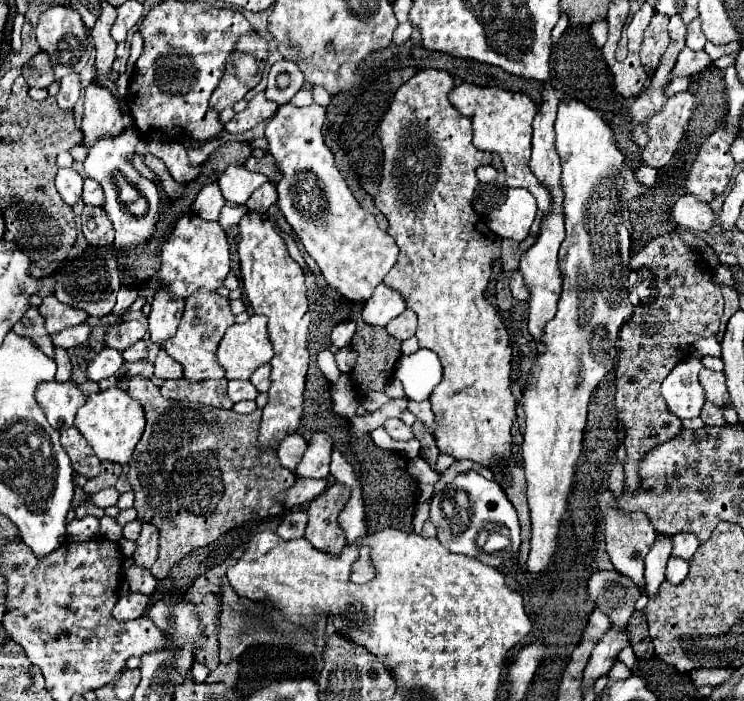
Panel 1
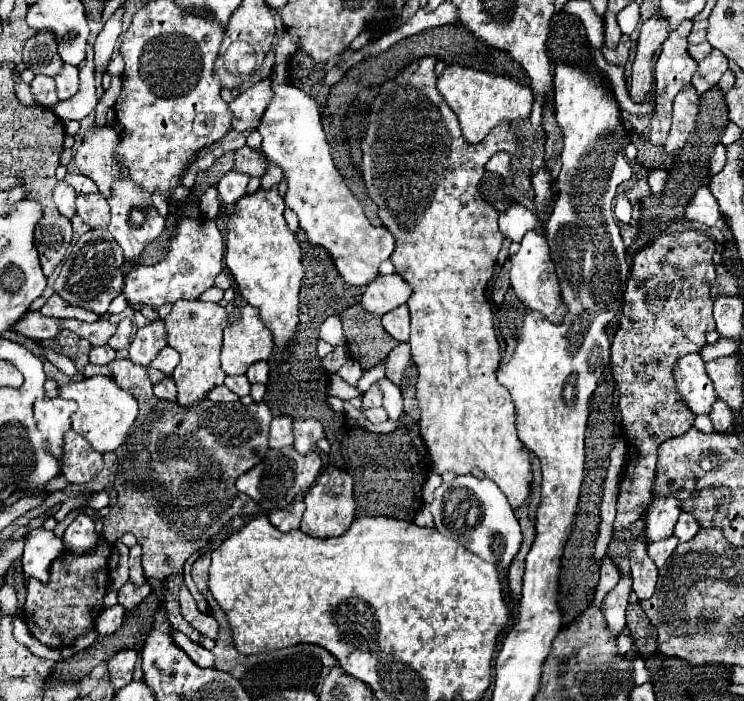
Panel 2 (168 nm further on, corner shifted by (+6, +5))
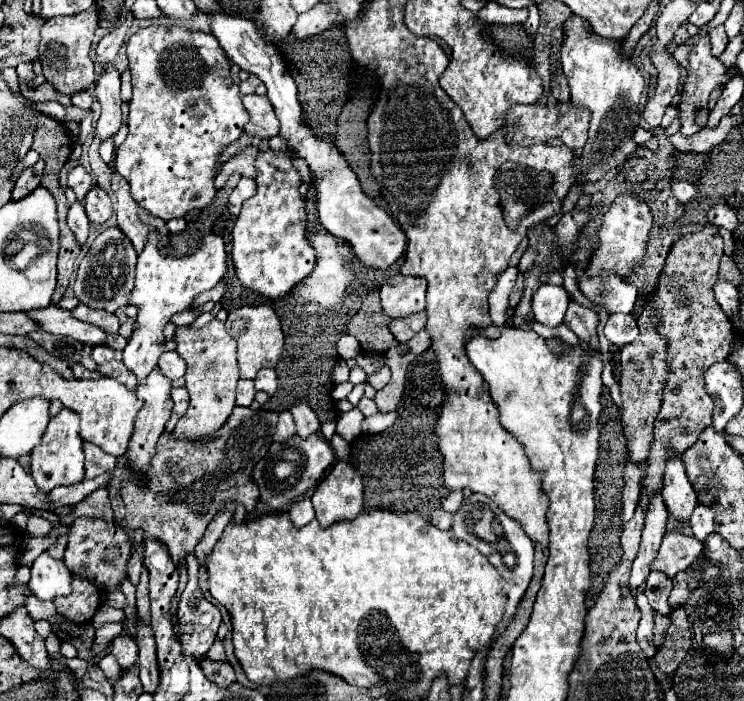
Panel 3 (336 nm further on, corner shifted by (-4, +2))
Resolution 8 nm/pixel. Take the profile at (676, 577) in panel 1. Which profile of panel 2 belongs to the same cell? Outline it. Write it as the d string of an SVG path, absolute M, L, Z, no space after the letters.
M672 535L670 539L664 539L664 541L658 541L658 543L650 543L648 545L648 555L650 559L656 563L656 567L662 567L666 563L666 559L672 555L672 551L676 549L680 541Z

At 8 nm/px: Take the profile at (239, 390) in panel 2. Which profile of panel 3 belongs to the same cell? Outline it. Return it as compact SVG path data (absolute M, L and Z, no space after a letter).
M238 380L238 390L236 390L236 404L238 406L250 406L254 400L256 388L254 380Z

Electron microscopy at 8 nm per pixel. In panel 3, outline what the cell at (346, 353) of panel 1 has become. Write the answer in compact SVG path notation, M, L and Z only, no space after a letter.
M338 360L336 366L334 366L334 370L332 370L332 380L334 380L336 384L340 384L340 382L348 380L348 374L350 374L350 368L346 366L346 362L344 362L344 360Z

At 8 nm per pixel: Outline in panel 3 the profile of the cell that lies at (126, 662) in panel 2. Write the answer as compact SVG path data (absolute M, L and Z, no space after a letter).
M120 634L112 642L112 654L116 656L122 670L130 670L138 660L138 646L128 634Z

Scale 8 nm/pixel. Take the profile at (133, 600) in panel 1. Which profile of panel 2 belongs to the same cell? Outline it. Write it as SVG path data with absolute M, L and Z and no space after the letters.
M118 605L108 607L98 615L96 631L98 631L98 635L112 635L116 629L122 627L122 621L124 621L122 607L118 607Z

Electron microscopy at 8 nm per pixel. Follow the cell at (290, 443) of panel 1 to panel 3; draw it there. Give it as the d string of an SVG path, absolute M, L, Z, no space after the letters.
M282 412L280 420L278 420L278 426L276 426L276 432L274 432L274 442L286 442L292 436L296 436L296 426L294 426L292 414Z

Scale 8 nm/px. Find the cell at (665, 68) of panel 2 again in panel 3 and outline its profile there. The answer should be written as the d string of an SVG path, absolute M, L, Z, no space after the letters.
M706 34L690 36L690 54L688 54L688 70L682 84L682 102L678 108L680 118L680 134L684 138L698 132L694 122L696 108L706 108L710 92L724 82L724 74L728 72L712 54L710 42Z

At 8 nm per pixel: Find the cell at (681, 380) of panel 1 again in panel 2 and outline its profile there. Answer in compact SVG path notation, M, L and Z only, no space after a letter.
M686 355L674 367L674 381L678 383L678 393L690 411L708 415L716 397L712 379L706 375L706 367L700 355Z

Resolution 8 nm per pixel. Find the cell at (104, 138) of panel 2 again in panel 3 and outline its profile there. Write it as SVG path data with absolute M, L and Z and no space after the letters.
M116 170L110 172L110 190L112 190L112 196L116 196L118 228L132 240L136 252L142 252L142 248L146 244L146 236L152 228L156 228L160 232L162 246L168 244L170 232L166 228L166 222L152 218L148 212L142 210L142 206L138 206L138 202L134 202L128 182L124 182L124 178L120 178L116 174Z

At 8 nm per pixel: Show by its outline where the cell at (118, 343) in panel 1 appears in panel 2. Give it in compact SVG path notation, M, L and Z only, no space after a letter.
M60 319L60 327L72 331L74 335L88 339L92 345L106 345L110 335L114 335L116 325L106 319L98 319L96 323L82 323L76 319Z

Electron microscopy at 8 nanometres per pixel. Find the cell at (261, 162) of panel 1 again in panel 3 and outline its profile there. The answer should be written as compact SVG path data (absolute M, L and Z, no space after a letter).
M248 146L246 150L242 150L238 156L234 156L232 160L228 160L222 170L218 172L214 184L216 188L222 188L226 184L226 178L234 172L240 172L240 176L248 176L248 178L256 178L256 168L254 168L254 160L258 156L258 148L256 146Z

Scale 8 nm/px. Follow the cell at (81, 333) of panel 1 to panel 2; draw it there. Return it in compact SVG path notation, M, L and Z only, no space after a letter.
M28 311L22 319L10 325L10 329L30 339L50 339L60 331L58 321L52 317L44 317L40 311Z

